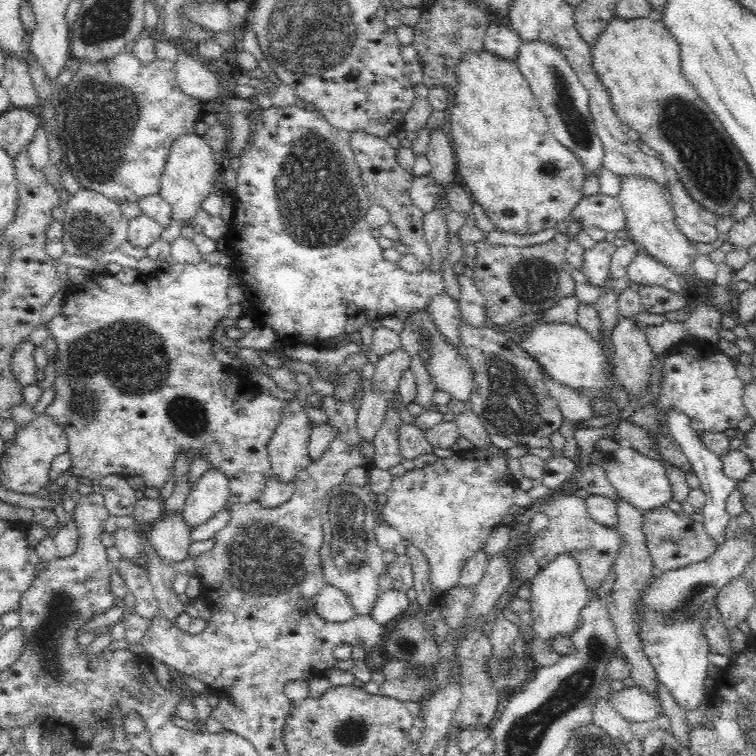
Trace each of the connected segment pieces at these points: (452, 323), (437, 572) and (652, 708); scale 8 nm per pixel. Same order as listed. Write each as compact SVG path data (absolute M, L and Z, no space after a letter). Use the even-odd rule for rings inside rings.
M447 294L436 296L428 301L425 310L431 314L434 324L443 336L464 353L460 348L460 341L458 341L458 322L460 322L461 312L456 301Z
M490 442L482 448L473 447L468 452L454 452L450 457L434 459L432 466L416 467L406 474L392 476L391 484L384 492L386 501L378 511L378 519L396 529L409 544L422 551L430 565L430 586L439 593L439 597L456 587L466 562L478 551L484 551L484 544L494 530L503 525L502 518L515 504L516 479L508 469L509 458L507 450Z
M625 687L620 691L611 691L605 695L605 699L630 722L650 722L658 716L657 700L643 692L640 688Z

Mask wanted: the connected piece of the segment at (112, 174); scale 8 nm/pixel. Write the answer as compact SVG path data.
M122 50L120 54L117 54L113 59L105 63L92 65L88 62L80 62L79 67L80 70L76 72L76 76L72 78L72 82L66 88L68 96L66 97L66 102L63 102L64 106L66 106L66 122L63 122L64 130L62 130L61 141L64 164L73 173L74 177L76 177L80 186L106 196L106 198L118 206L124 204L124 202L139 204L140 200L148 196L159 195L161 177L163 176L164 166L167 164L168 152L171 151L172 144L180 136L194 134L194 122L205 116L200 110L200 105L203 102L182 92L179 84L176 83L175 65L172 65L170 62L164 62L164 60L158 60L158 62L152 61L150 64L144 65L136 59L133 51L126 52Z

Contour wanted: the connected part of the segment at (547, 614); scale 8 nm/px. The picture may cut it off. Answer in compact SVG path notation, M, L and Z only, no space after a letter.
M561 553L553 561L549 561L543 569L529 583L531 594L528 599L534 637L552 645L554 638L568 638L580 626L580 616L584 605L589 601L591 594L584 585L580 575L579 564L575 557Z

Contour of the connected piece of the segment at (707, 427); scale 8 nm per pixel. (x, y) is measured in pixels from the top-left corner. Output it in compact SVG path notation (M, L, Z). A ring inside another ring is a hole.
M714 351L712 356L678 356L676 352L664 358L663 376L658 398L660 414L666 414L668 406L674 406L689 416L692 429L702 435L704 431L722 433L726 429L737 429L747 413L742 395L744 383L728 356Z

